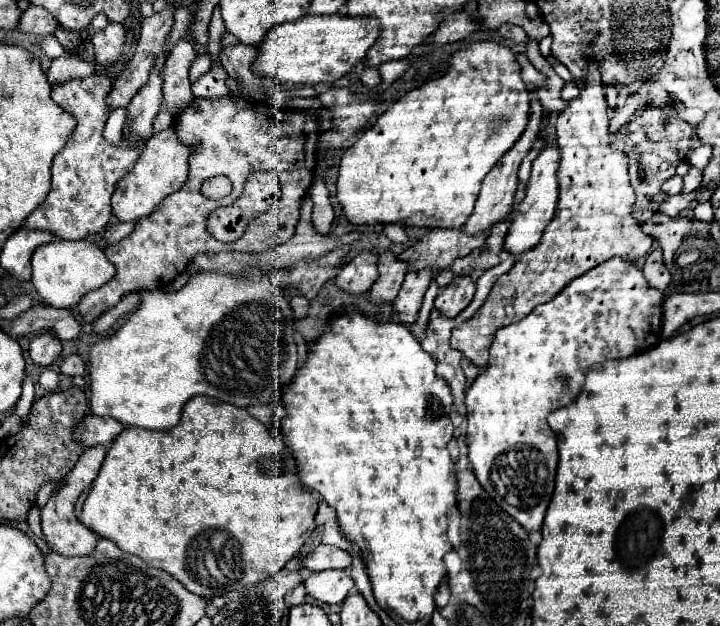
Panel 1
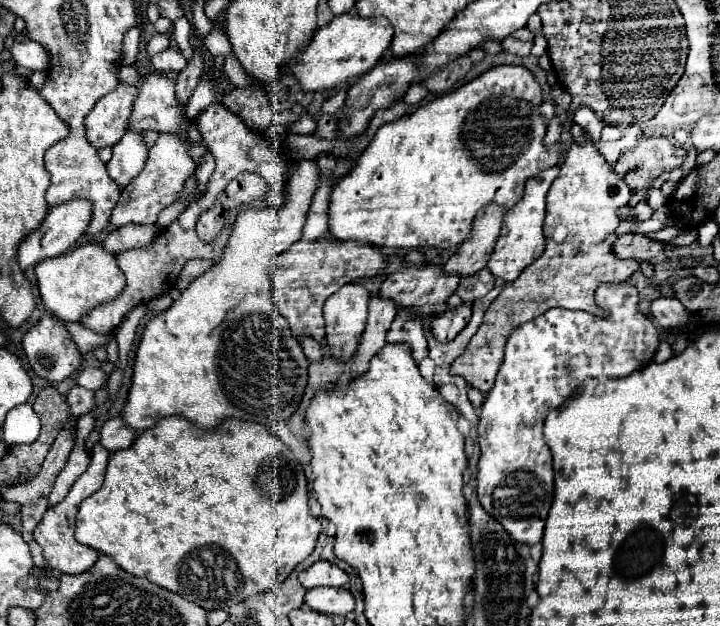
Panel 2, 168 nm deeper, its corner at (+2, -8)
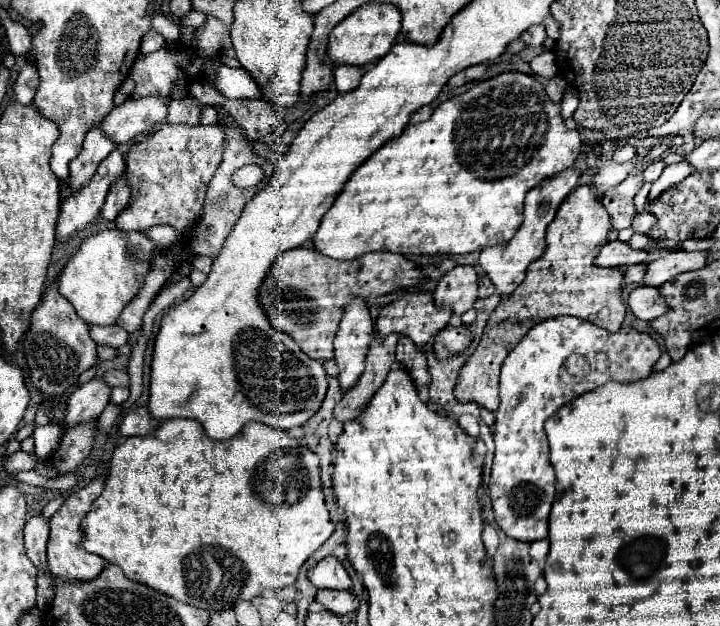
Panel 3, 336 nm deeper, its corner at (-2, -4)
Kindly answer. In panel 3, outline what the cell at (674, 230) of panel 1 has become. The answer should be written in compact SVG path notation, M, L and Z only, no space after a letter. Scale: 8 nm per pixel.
M608 242L600 254L596 256L594 264L614 268L614 266L630 266L630 264L648 264L648 252L646 250L636 250L628 242Z

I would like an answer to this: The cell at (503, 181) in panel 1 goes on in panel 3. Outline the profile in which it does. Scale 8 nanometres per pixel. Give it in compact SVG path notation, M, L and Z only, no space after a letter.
M460 264L454 266L450 272L446 272L438 280L436 290L434 290L434 302L438 306L452 308L452 312L456 312L456 314L470 310L476 298L478 298L478 270L476 270L476 266L460 266Z

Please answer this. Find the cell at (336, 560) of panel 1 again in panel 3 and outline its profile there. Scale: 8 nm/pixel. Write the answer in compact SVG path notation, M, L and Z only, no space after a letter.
M326 556L308 570L308 580L316 588L352 588L352 580L336 556Z

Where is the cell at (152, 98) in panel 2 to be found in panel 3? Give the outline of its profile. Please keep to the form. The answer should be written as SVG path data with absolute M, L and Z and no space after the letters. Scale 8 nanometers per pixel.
M146 96L146 98L138 98L138 100L128 98L124 104L116 106L110 112L110 116L106 116L106 120L102 120L102 130L116 144L130 142L136 134L146 132L148 128L158 128L160 124L164 124L168 118L168 106L170 106L170 100L162 98L162 96Z

